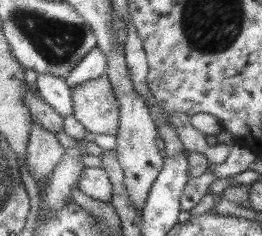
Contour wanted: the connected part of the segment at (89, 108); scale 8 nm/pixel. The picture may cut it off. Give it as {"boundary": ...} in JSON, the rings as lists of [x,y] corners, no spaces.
{"boundary":[[[106,74],[71,89],[72,116],[87,131],[88,135],[115,136],[119,126],[119,107],[114,90]]]}

